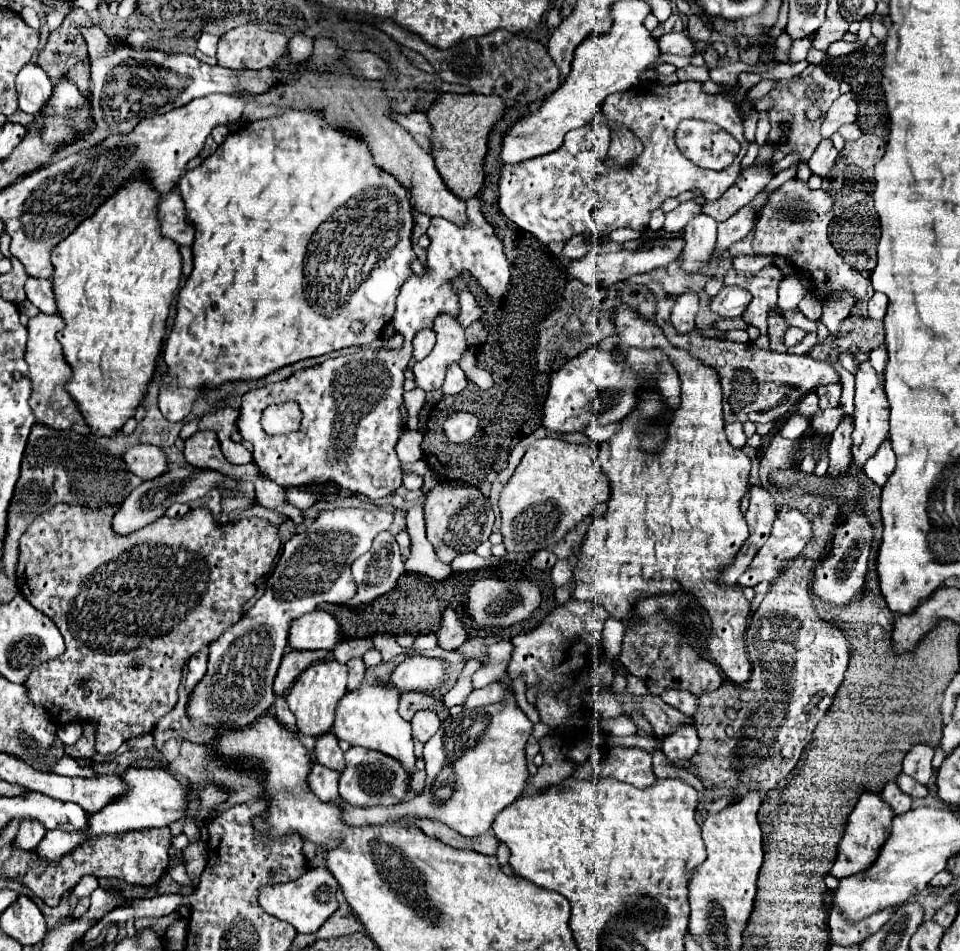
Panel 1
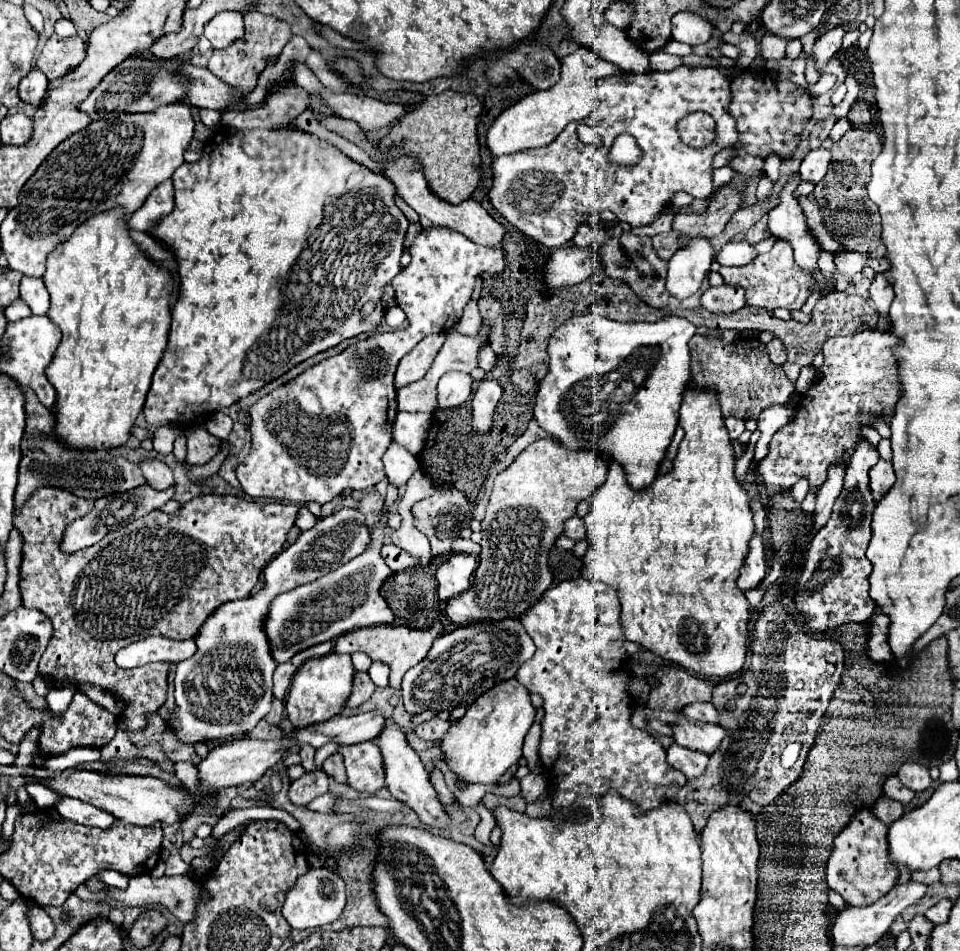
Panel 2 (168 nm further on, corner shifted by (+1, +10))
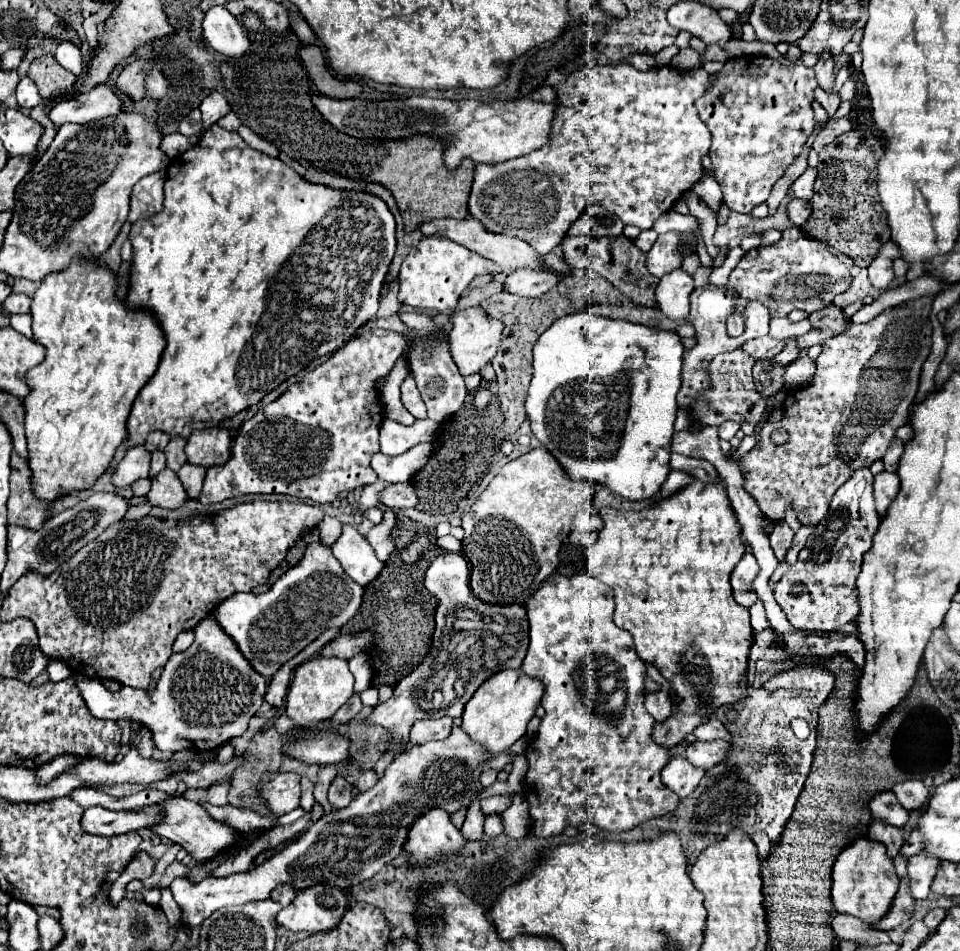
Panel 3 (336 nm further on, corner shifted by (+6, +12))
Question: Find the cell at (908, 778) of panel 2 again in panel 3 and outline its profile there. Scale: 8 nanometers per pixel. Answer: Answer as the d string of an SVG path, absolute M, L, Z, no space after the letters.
M904 781L904 783L898 783L894 787L894 795L898 797L898 803L904 809L916 811L916 809L924 807L930 791L924 787L922 781Z

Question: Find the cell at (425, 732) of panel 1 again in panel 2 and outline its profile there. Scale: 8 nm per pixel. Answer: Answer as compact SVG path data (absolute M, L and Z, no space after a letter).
M433 717L425 723L419 723L415 727L415 733L417 733L417 737L421 737L425 741L439 741L447 729L449 729L449 721L441 721L439 717Z

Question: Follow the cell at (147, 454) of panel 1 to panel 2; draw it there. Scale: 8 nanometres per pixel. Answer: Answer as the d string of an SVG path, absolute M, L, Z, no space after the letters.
M143 459L139 463L139 469L143 471L147 483L151 483L151 487L155 489L167 489L169 485L175 483L171 469L159 459Z

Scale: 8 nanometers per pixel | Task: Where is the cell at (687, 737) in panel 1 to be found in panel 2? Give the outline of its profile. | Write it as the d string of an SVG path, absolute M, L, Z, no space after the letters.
M673 743L667 749L667 763L673 769L683 771L687 779L699 777L705 771L707 761L709 761L709 755L703 755L701 751L691 751L689 747L679 747L677 743Z

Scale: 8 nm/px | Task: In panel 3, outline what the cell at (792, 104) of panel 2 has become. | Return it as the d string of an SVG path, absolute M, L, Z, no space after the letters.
M790 43L790 49L784 57L794 61L794 65L786 67L776 59L766 59L758 55L728 59L718 73L710 75L710 89L706 89L706 93L696 101L698 115L712 133L712 145L708 155L712 159L712 175L722 189L722 203L738 213L750 213L756 205L768 199L772 185L800 155L804 143L814 131L812 101L814 89L818 87L814 69L806 67L800 61L802 51L798 49L798 43Z

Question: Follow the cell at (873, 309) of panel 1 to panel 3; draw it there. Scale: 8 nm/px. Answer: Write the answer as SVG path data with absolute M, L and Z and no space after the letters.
M886 241L886 243L882 243L880 251L876 253L874 261L868 267L870 281L878 291L886 291L894 279L894 269L892 269L894 257L902 257L902 253L900 253L898 245L894 245L894 241Z

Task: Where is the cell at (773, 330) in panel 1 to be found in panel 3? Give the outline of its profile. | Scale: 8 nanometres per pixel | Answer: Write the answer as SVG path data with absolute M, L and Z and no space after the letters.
M756 361L756 365L754 365L754 383L756 383L758 391L764 397L770 397L772 393L776 393L778 389L784 387L782 371L784 371L784 367L772 365L770 361Z

